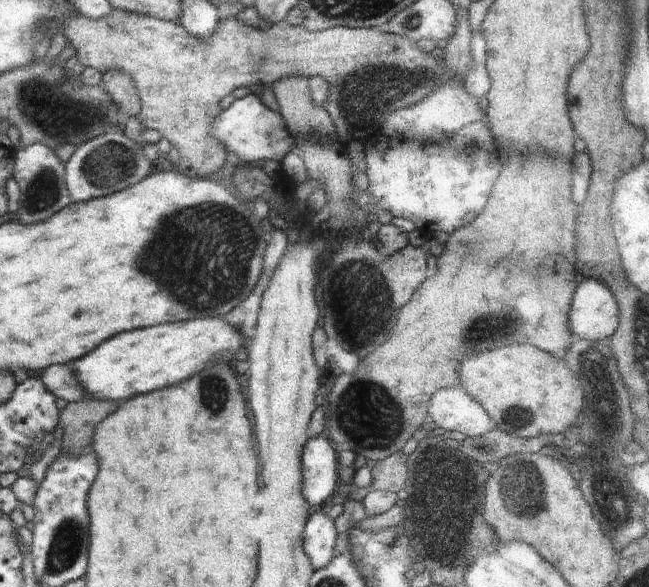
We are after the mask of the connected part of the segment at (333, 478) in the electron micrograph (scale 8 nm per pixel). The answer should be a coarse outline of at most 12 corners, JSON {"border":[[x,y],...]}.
{"border":[[324,433],[303,446],[302,496],[334,499],[338,451]]}

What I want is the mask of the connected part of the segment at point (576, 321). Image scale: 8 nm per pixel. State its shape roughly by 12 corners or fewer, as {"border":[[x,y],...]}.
{"border":[[579,278],[574,340],[609,341],[620,308],[602,282]]}

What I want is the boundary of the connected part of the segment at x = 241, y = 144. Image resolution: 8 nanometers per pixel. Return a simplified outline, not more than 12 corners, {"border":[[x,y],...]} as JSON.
{"border":[[254,93],[212,120],[243,163],[280,163],[296,146]]}

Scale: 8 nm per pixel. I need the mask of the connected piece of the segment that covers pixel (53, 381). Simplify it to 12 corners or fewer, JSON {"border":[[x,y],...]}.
{"border":[[74,363],[50,365],[42,384],[58,398],[80,400]]}

